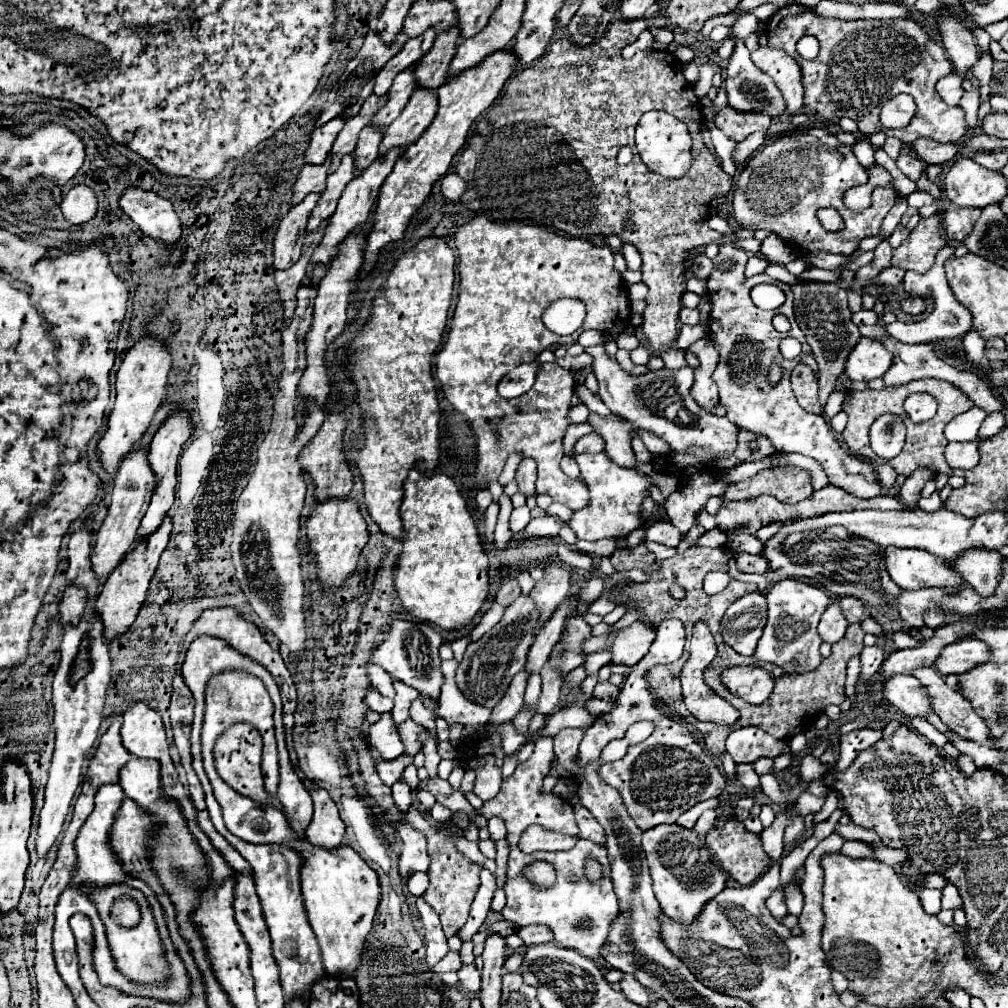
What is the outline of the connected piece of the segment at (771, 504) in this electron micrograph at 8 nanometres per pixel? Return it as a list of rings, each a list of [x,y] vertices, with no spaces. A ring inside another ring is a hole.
[[[757,496],[747,500],[721,500],[721,508],[715,516],[717,528],[725,534],[733,532],[749,532],[755,534],[759,528],[775,522],[789,520],[791,506],[779,502],[773,496]]]

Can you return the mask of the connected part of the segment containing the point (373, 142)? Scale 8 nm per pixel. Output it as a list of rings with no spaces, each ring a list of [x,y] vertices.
[[[365,126],[365,130],[361,130],[359,142],[353,150],[355,156],[355,172],[353,174],[361,174],[361,170],[365,170],[365,166],[369,166],[373,162],[373,158],[377,158],[379,154],[379,144],[383,138],[383,130],[377,130],[379,126]]]

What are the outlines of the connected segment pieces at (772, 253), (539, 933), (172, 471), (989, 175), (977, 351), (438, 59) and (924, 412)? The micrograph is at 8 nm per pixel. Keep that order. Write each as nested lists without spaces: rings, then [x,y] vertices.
[[[771,234],[769,238],[763,240],[761,246],[761,254],[769,260],[769,262],[777,262],[777,264],[789,264],[797,258],[797,252],[793,250],[793,246],[789,246],[789,242],[785,242],[783,238],[779,238],[777,234]]]
[[[533,924],[533,926],[527,926],[527,928],[519,928],[517,934],[525,940],[525,946],[545,944],[545,942],[553,940],[553,932],[545,924]]]
[[[175,414],[171,416],[161,428],[159,432],[155,434],[153,442],[151,442],[151,448],[149,448],[149,464],[151,464],[151,470],[155,472],[155,478],[157,478],[157,484],[155,484],[155,492],[151,496],[151,504],[141,520],[141,528],[137,530],[137,540],[145,540],[149,534],[153,534],[153,530],[159,530],[161,526],[161,520],[167,516],[169,508],[173,506],[173,498],[175,498],[175,484],[177,484],[177,458],[181,454],[181,448],[185,444],[185,440],[195,432],[191,420],[187,414]]]
[[[959,158],[945,176],[945,194],[959,206],[983,208],[1001,202],[1007,194],[1007,180],[1001,172],[989,172],[971,158]]]
[[[971,330],[971,334],[967,334],[967,336],[963,336],[963,350],[965,350],[965,354],[971,362],[975,362],[983,368],[1001,368],[1001,366],[1005,366],[1005,362],[989,362],[985,358],[985,354],[983,354],[985,340],[975,330]]]
[[[451,28],[437,34],[433,48],[415,66],[415,86],[417,88],[439,88],[445,84],[451,58],[459,42],[459,30]]]
[[[911,394],[905,400],[905,412],[909,414],[909,418],[915,423],[922,423],[933,416],[937,412],[937,402],[931,394]]]

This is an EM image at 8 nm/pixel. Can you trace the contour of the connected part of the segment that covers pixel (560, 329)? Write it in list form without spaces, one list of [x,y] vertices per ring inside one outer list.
[[[561,298],[555,300],[549,308],[545,308],[543,312],[543,324],[563,336],[563,334],[573,334],[575,330],[581,328],[583,320],[585,320],[585,305],[578,299]]]

